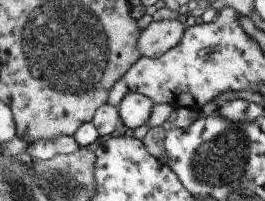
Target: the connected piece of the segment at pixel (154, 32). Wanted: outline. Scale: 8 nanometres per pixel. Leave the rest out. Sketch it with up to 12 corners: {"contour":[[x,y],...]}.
{"contour":[[152,21],[141,33],[142,56],[157,58],[181,43],[188,22]]}

